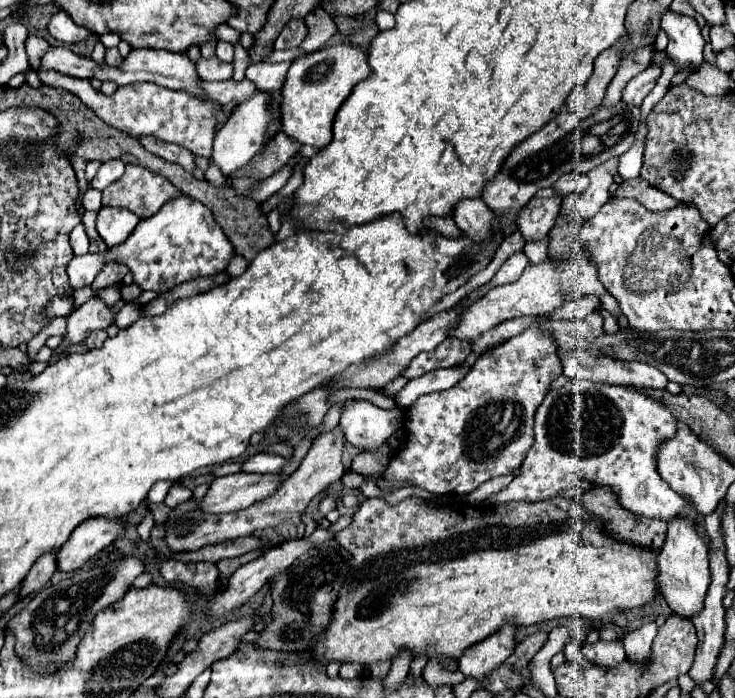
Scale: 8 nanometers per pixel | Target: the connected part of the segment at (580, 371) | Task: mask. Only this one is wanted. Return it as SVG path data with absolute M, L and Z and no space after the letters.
M596 312L588 314L586 320L582 322L548 322L546 324L548 330L552 334L556 334L556 342L558 342L558 356L562 362L562 370L564 376L580 380L592 380L592 382L606 382L606 384L620 384L620 386L638 386L638 388L666 388L668 378L652 368L650 364L640 364L640 362L620 362L614 360L610 356L596 356L590 348L590 340L596 338L598 334L602 334L602 316L598 316Z

